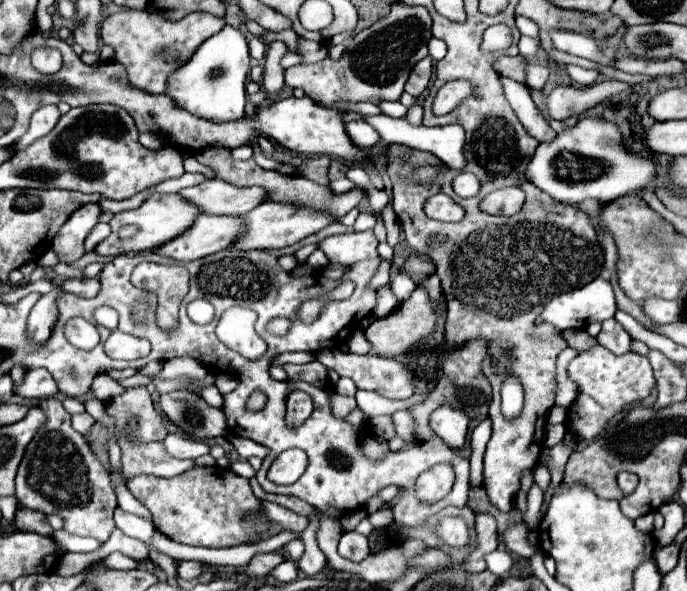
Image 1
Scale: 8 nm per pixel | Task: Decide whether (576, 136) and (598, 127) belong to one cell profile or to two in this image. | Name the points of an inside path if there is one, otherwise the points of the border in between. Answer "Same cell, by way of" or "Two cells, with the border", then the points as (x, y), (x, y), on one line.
Same cell, by way of (587, 129)

